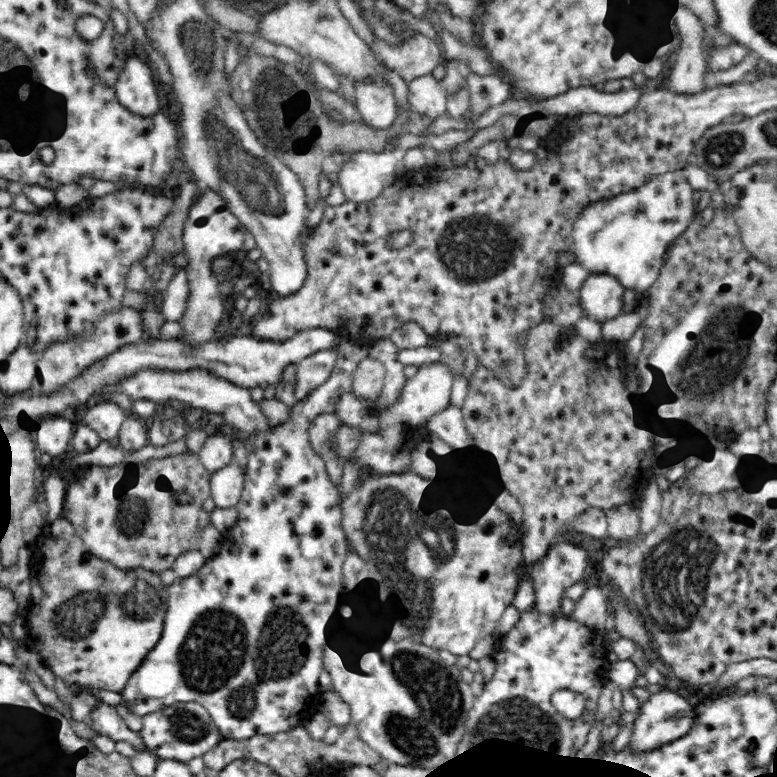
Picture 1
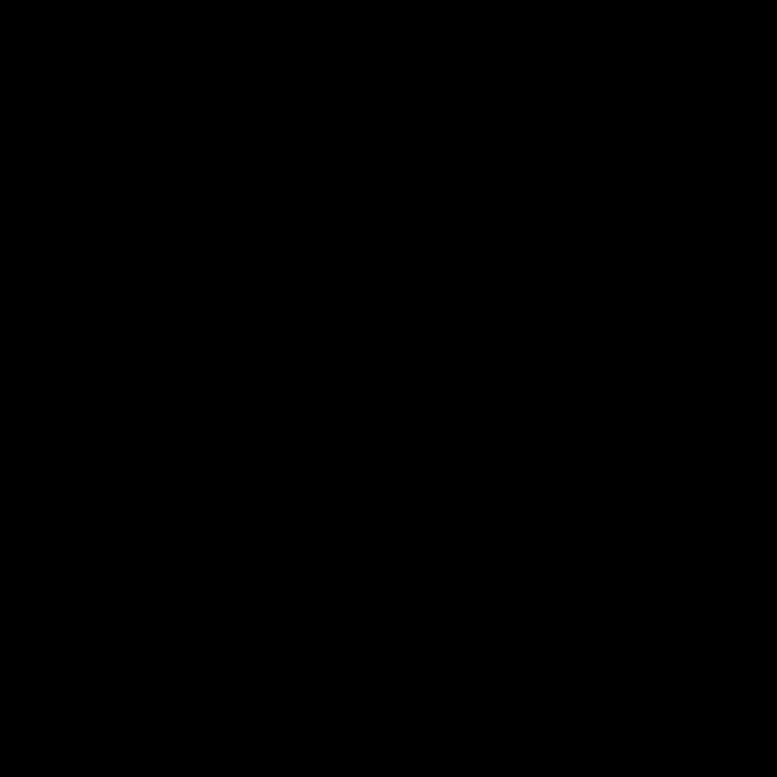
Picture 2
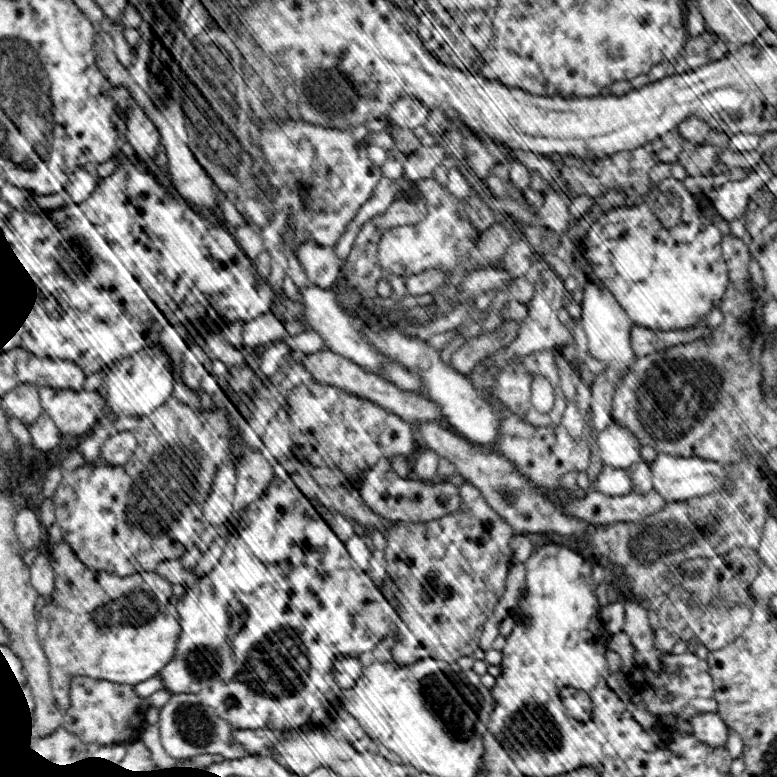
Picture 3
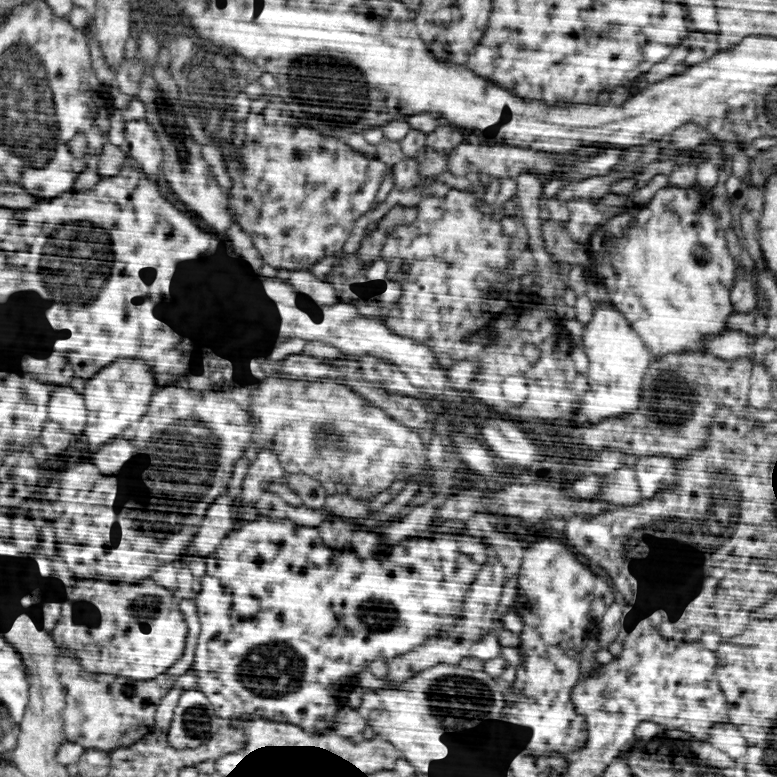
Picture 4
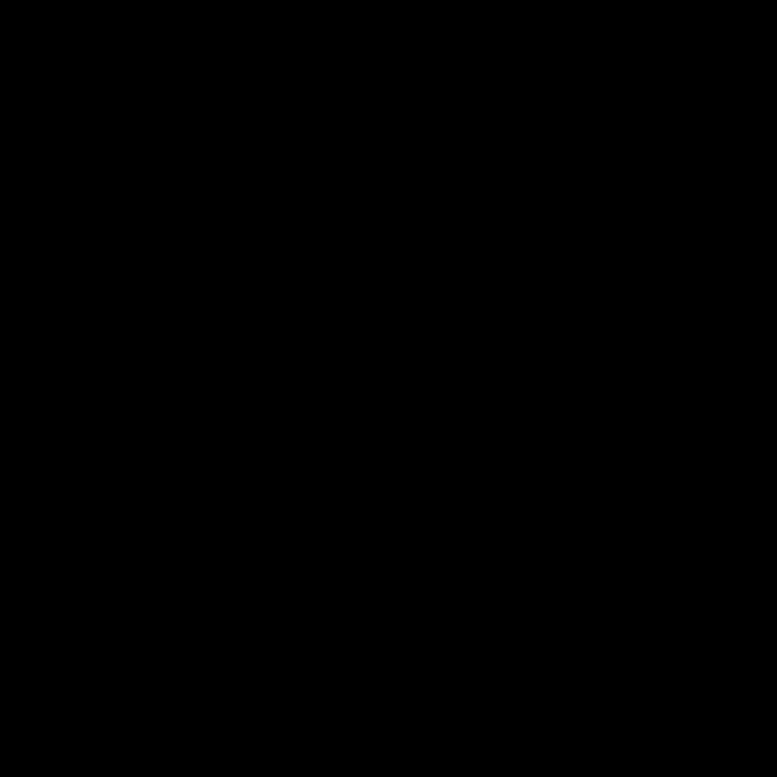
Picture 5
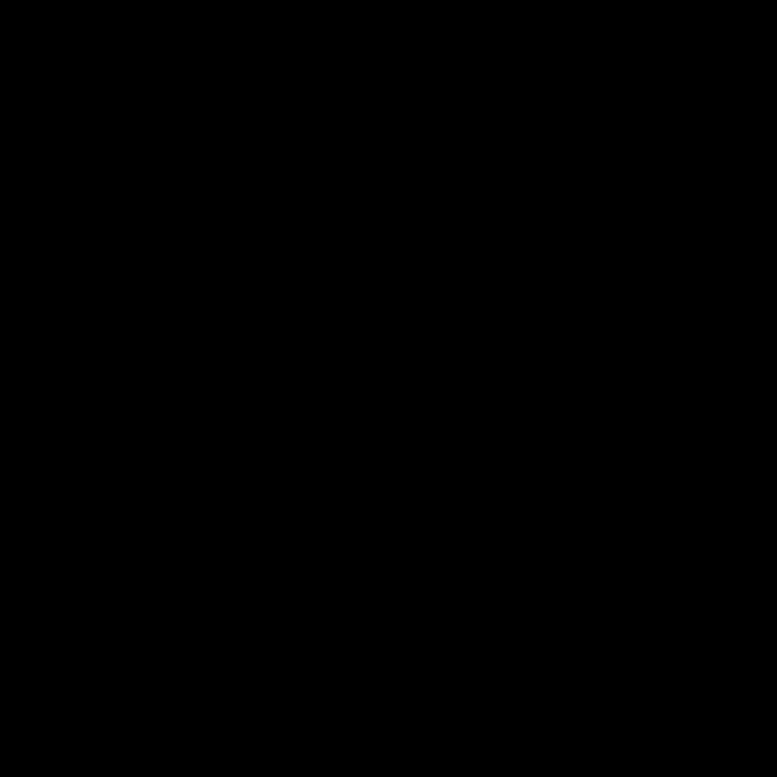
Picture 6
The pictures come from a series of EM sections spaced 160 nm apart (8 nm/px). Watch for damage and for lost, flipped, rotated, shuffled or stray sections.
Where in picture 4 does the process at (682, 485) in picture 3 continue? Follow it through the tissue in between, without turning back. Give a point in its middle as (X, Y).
(654, 474)

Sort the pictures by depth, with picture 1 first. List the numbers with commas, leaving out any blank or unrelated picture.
1, 3, 4

